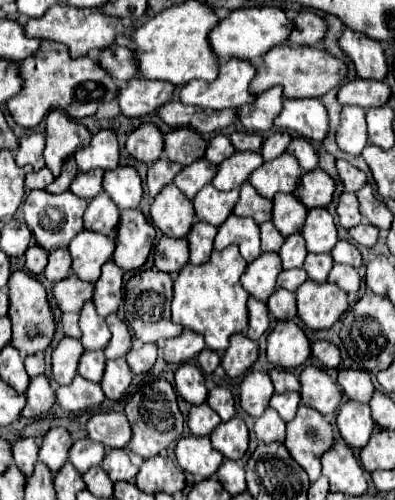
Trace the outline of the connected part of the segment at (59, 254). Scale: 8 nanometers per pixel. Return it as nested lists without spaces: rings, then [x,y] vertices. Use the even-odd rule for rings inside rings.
[[[56,249],[56,251],[52,251],[50,257],[48,257],[48,265],[46,265],[46,269],[44,269],[44,277],[46,277],[48,281],[56,283],[56,281],[68,277],[70,267],[72,267],[72,257],[70,257],[70,253],[68,253],[66,249]]]

